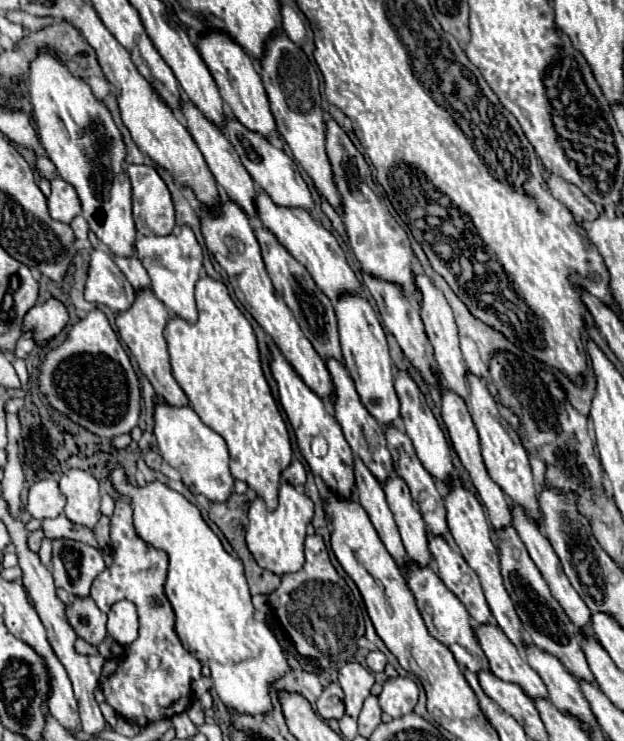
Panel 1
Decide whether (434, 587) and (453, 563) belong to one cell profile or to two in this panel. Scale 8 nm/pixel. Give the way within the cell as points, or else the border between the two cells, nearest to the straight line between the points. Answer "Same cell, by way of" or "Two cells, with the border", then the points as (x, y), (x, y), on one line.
Two cells, with the border (435, 568), (437, 575), (444, 582), (446, 588), (453, 592), (458, 597), (458, 600), (464, 604), (475, 626)

